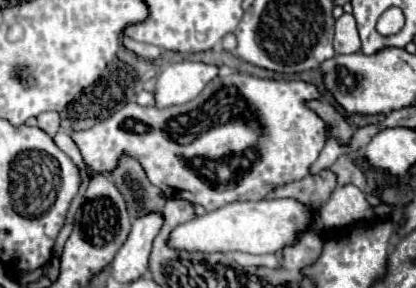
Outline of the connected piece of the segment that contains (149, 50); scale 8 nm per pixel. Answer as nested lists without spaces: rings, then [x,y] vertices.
[[[123,38],[123,46],[125,46],[127,50],[131,50],[133,54],[137,54],[137,56],[145,58],[145,60],[155,60],[155,58],[159,58],[159,56],[161,56],[161,50],[159,50],[159,48],[155,48],[153,44],[135,42],[135,40],[131,40],[131,38]]]

